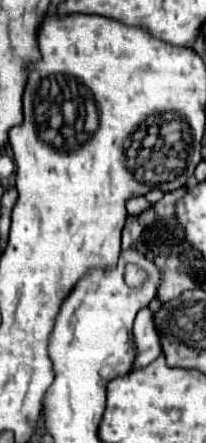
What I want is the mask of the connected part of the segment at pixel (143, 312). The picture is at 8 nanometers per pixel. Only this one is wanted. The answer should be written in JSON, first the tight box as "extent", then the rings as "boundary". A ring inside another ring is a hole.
{"extent":[134,307,160,369],"boundary":[[[144,307],[138,311],[136,321],[134,321],[134,341],[138,345],[138,355],[136,355],[136,369],[142,369],[150,365],[160,353],[160,335],[156,333],[154,327],[154,313],[150,307]]]}

